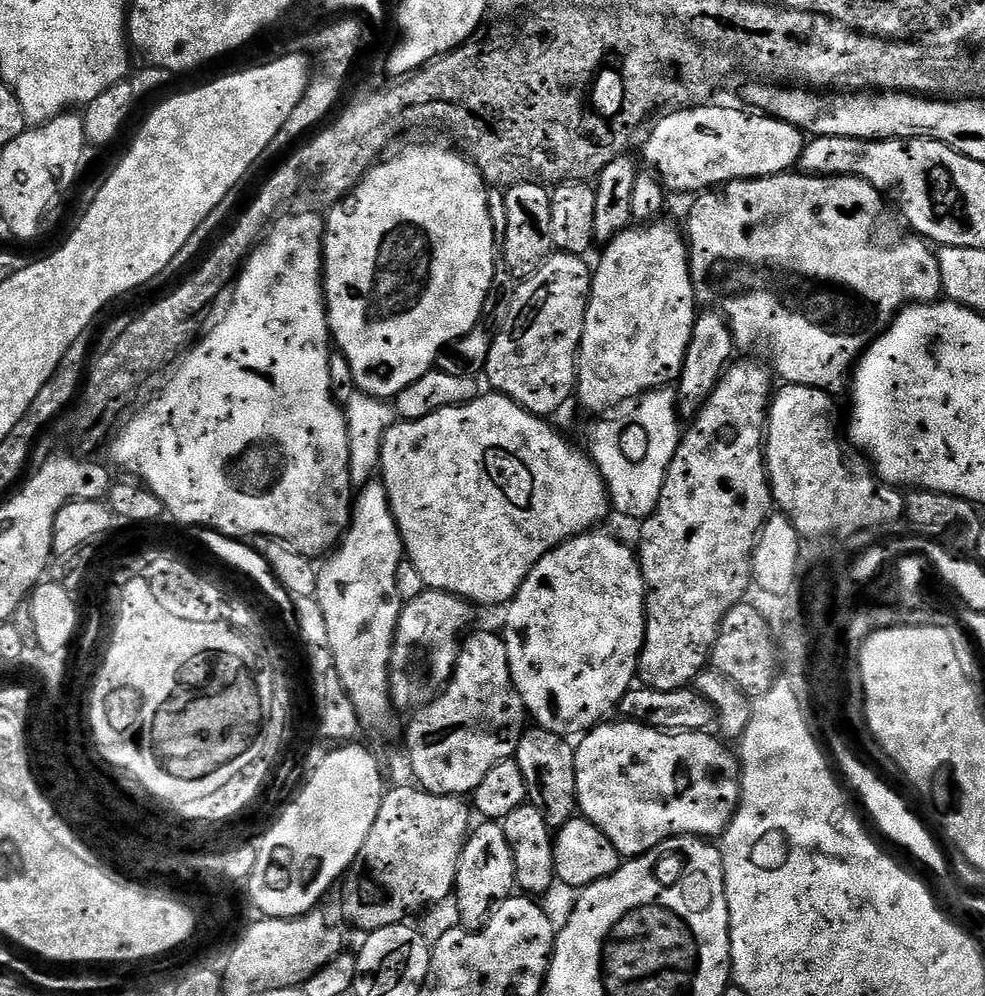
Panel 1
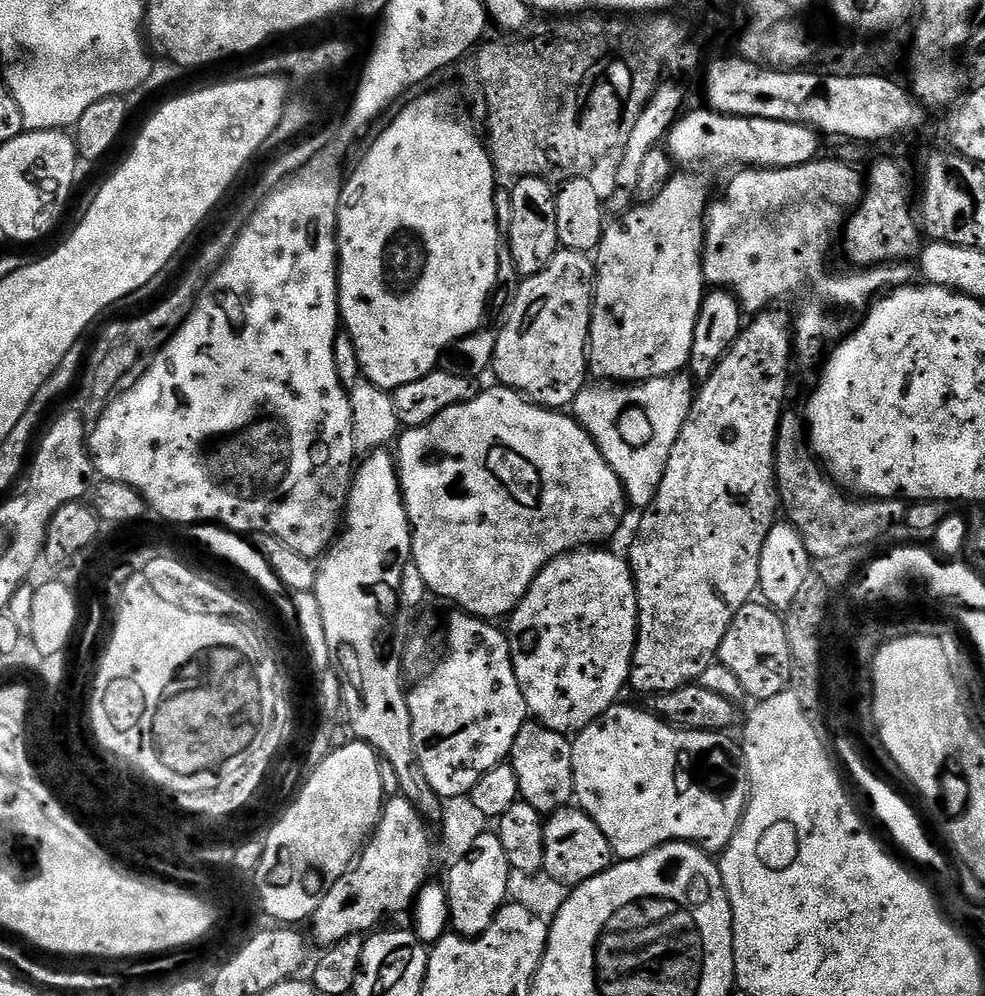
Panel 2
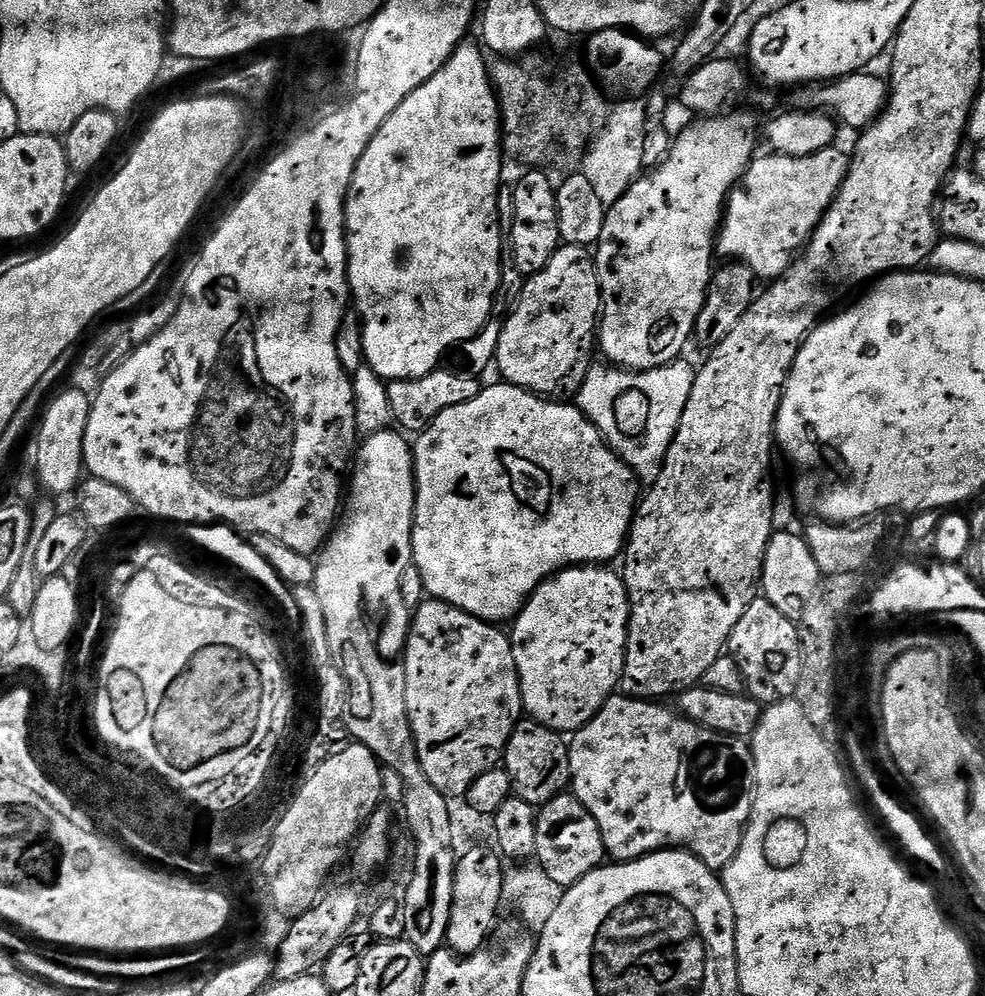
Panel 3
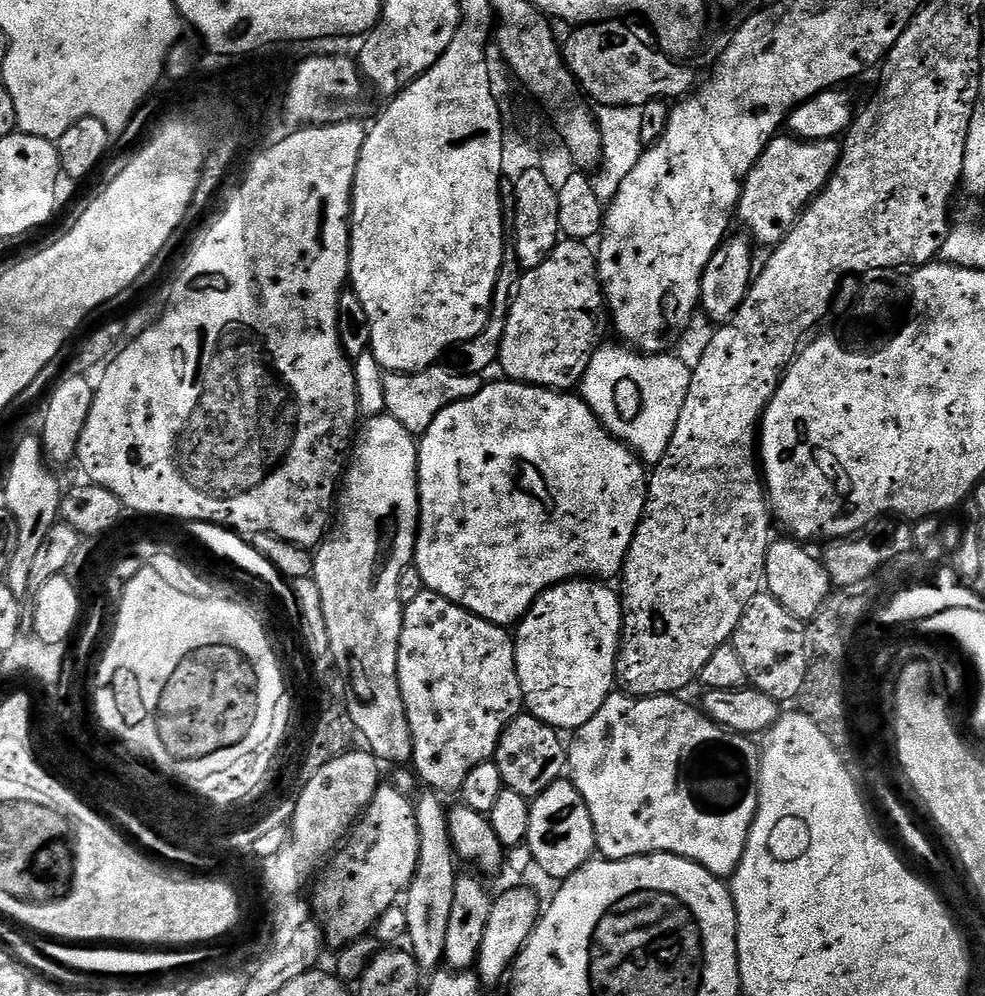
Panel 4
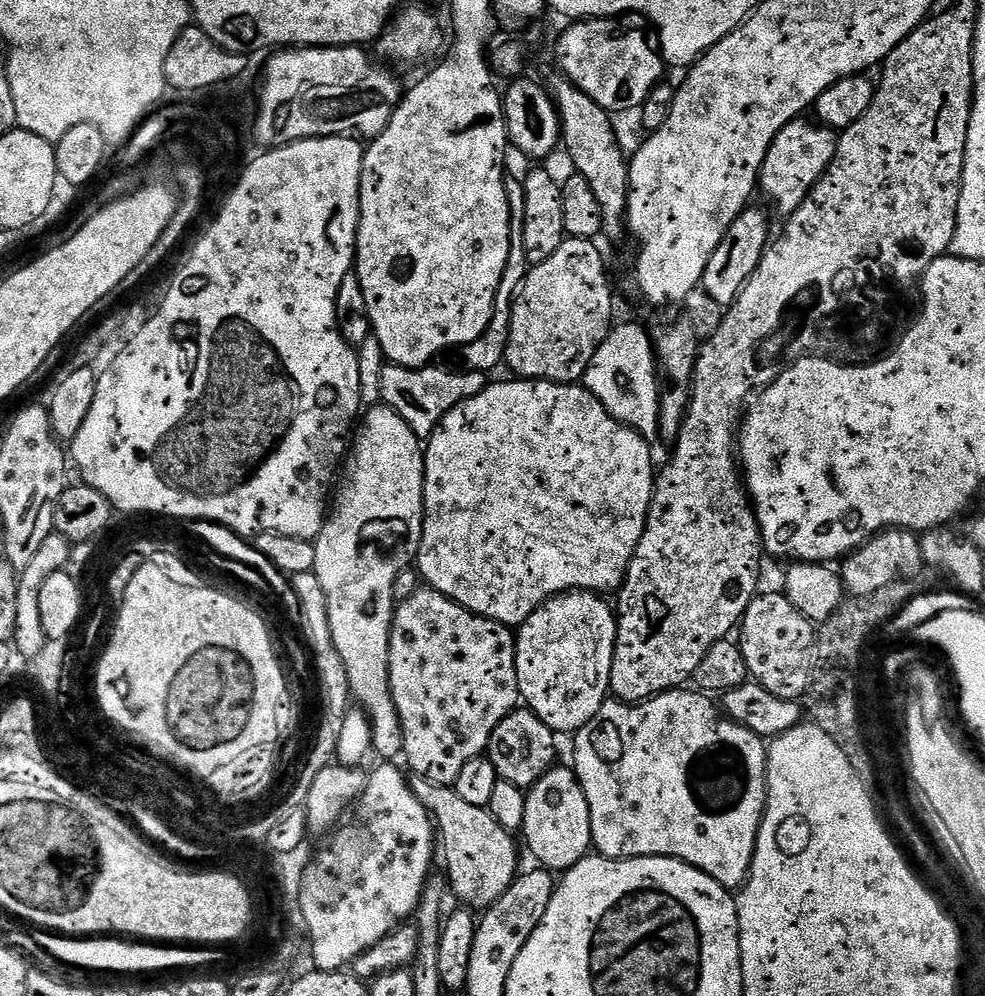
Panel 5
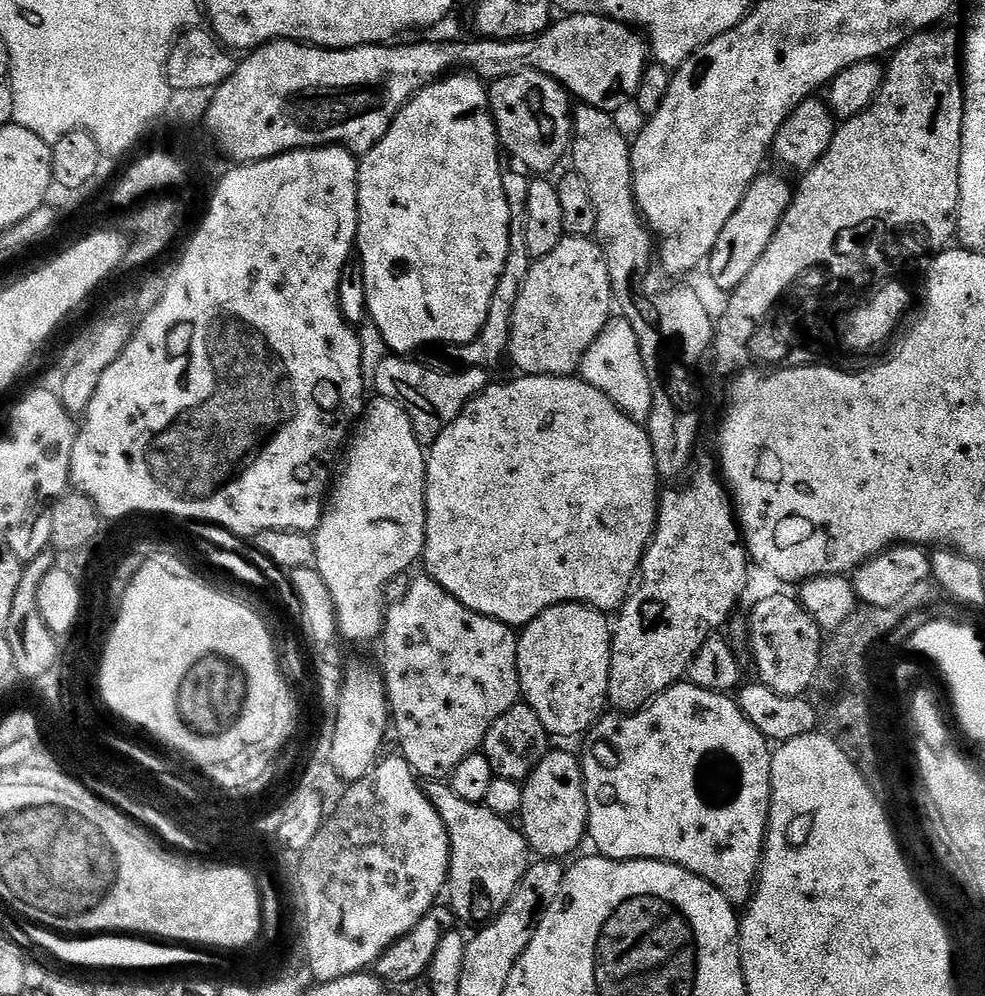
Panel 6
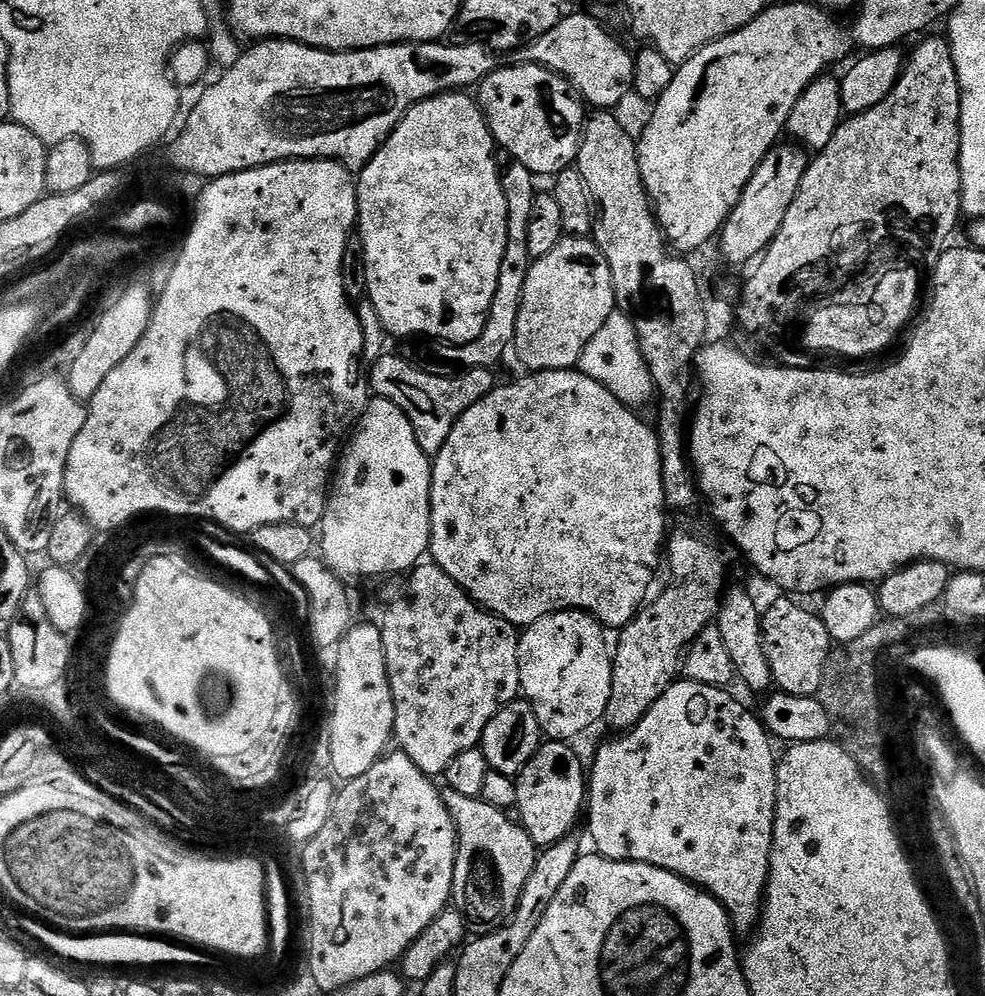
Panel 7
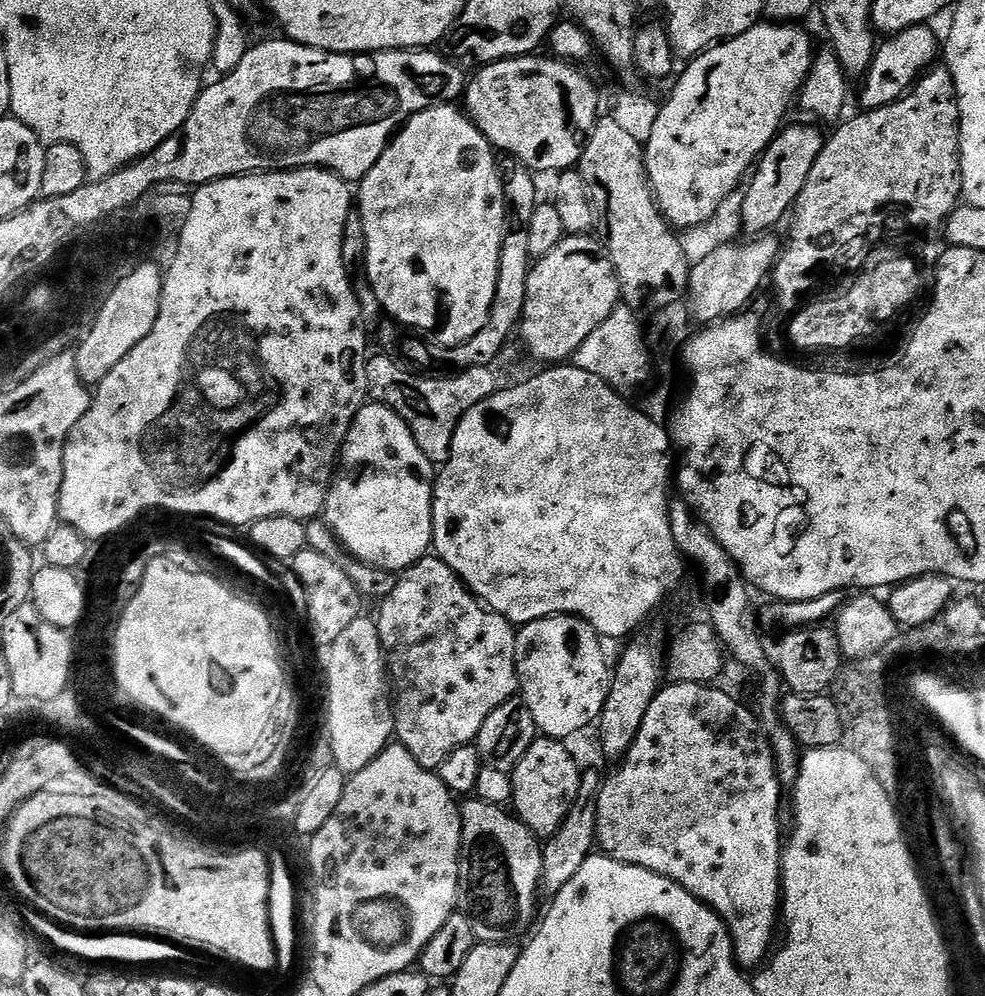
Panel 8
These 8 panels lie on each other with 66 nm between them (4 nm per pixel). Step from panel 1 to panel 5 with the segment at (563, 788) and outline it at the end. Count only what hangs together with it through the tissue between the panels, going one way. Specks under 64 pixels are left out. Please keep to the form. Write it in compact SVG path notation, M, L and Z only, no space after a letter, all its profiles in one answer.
M517 707L494 730L494 734L488 743L487 757L490 762L494 762L494 770L500 779L506 782L514 782L514 786L525 790L533 788L557 763L556 760L556 740L557 733L552 731L542 718L538 718L534 713L529 712L527 707Z

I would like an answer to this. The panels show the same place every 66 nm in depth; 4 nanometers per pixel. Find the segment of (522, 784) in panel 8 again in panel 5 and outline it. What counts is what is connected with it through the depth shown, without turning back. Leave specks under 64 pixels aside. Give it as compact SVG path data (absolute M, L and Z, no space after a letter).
M554 766L526 792L526 818L522 840L528 843L535 863L553 873L563 874L589 855L592 843L590 806L571 767Z

